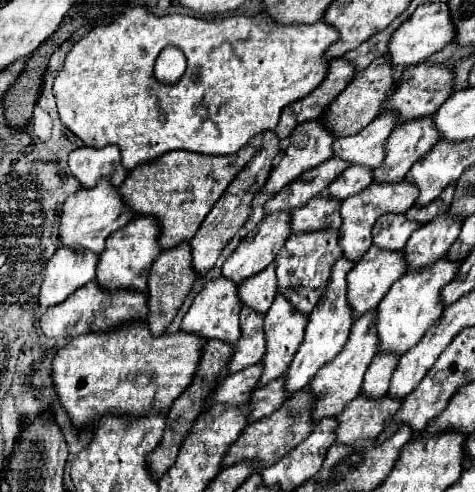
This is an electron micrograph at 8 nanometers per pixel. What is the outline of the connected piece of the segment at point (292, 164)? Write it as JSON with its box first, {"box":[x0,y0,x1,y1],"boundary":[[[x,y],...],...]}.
{"box":[262,119,336,193],"boundary":[[[312,119],[300,123],[292,135],[290,145],[284,151],[284,157],[278,167],[272,169],[270,179],[262,191],[278,193],[282,187],[292,183],[306,169],[320,165],[332,157],[332,143],[336,135],[324,125],[322,119]]]}

